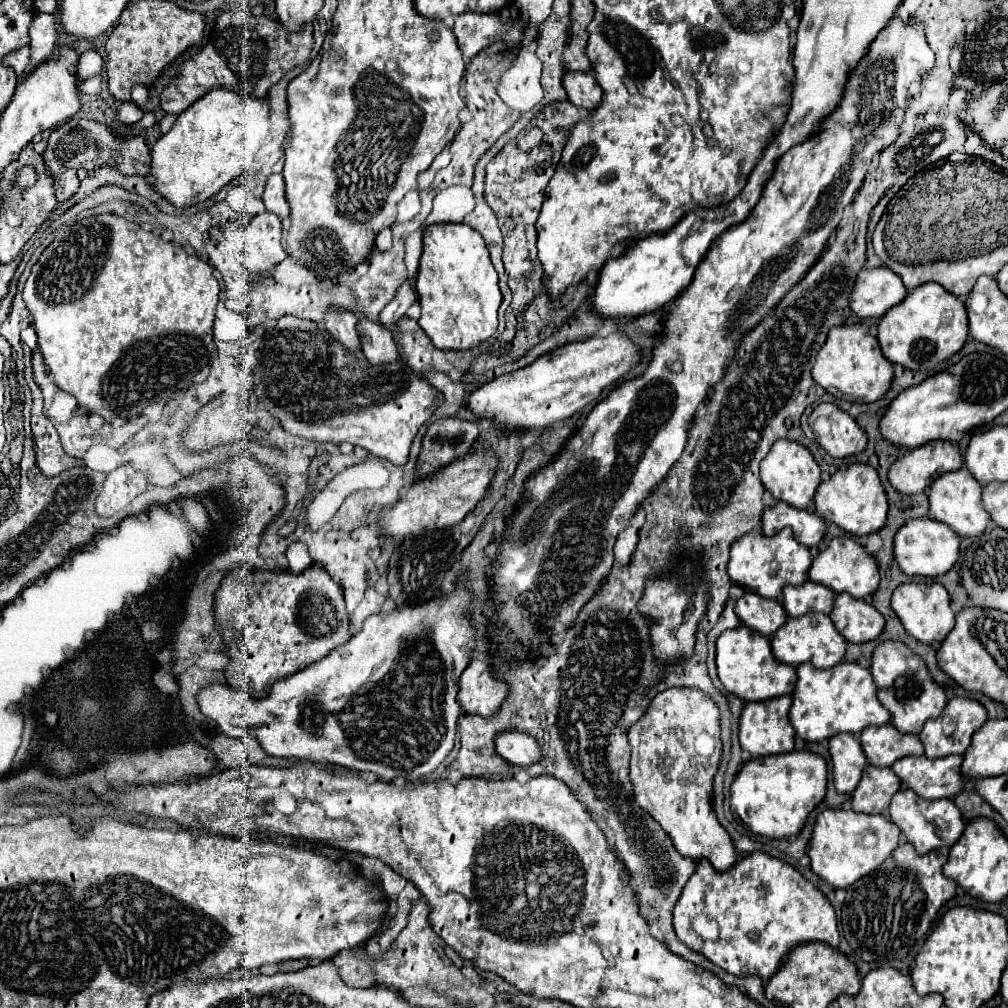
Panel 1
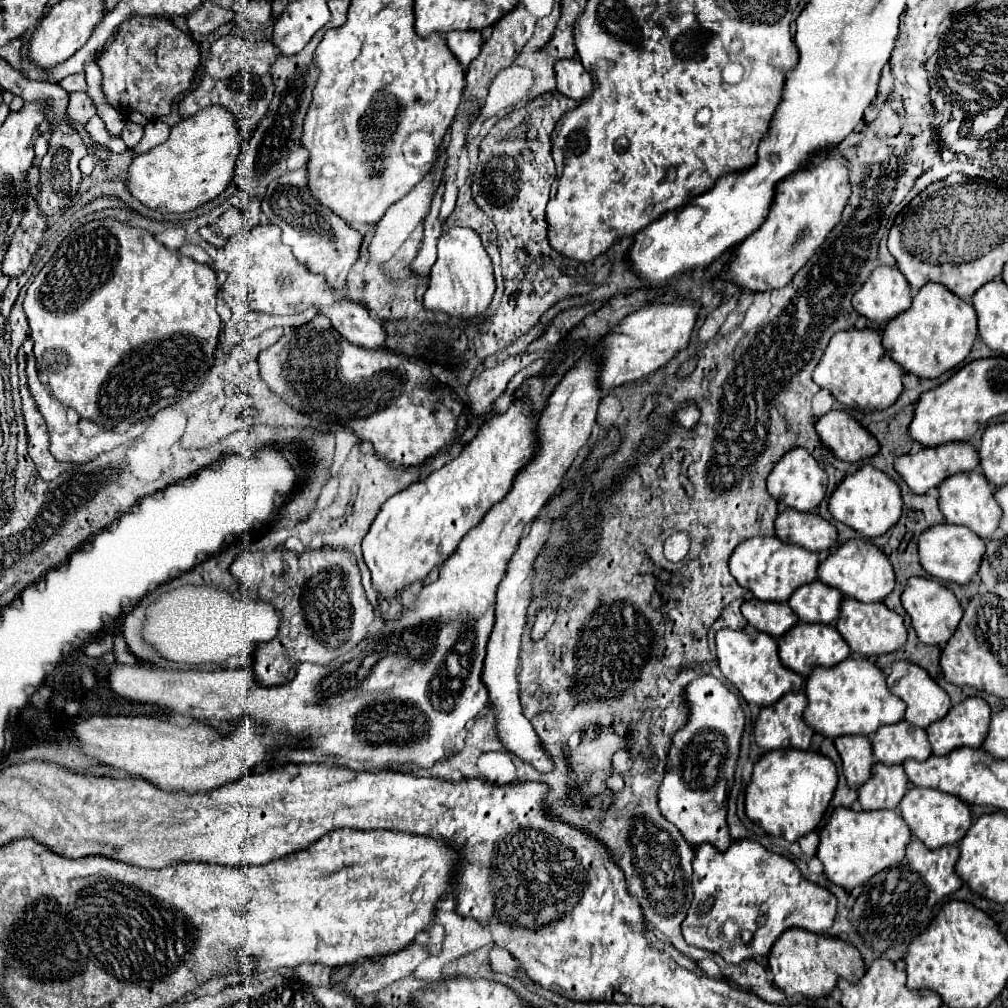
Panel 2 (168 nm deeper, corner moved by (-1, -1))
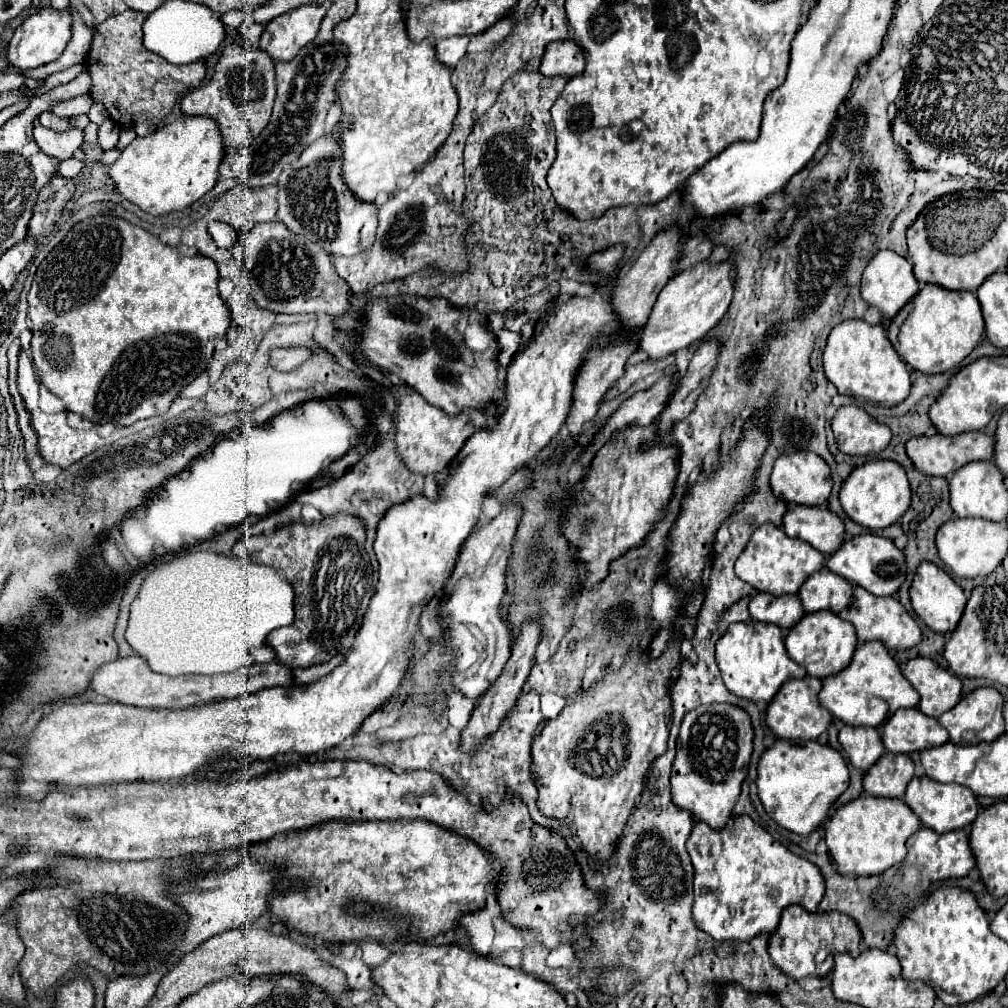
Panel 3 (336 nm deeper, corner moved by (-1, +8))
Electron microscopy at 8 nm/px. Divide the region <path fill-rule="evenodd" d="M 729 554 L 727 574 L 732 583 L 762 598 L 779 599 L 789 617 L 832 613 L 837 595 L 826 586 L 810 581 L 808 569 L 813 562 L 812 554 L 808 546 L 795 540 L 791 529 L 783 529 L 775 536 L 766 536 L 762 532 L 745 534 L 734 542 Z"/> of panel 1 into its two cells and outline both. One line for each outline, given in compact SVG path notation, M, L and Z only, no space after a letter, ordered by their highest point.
M783 529L775 536L766 536L762 532L745 534L734 542L729 554L727 574L732 583L768 599L781 600L785 587L801 586L807 582L808 569L813 562L808 546L797 542L791 529Z
M810 579L801 586L785 587L780 600L791 618L805 617L809 613L829 615L834 609L836 593Z

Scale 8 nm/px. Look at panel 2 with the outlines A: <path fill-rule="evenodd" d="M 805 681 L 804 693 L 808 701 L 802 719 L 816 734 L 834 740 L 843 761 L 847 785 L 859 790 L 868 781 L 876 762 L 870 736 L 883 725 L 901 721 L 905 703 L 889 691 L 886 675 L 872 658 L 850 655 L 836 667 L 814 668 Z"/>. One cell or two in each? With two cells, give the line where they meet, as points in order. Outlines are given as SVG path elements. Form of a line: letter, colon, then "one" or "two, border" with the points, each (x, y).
A: two, border (869, 736), (863, 734), (844, 734), (833, 739)

